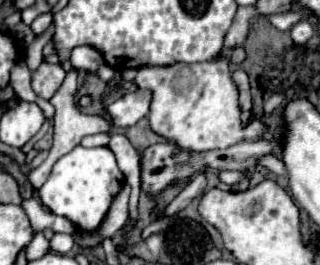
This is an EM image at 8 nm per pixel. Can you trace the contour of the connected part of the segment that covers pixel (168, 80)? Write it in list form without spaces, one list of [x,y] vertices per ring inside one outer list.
[[[225,57],[191,65],[177,63],[171,67],[141,67],[137,71],[135,83],[137,87],[149,89],[153,93],[147,113],[153,133],[177,143],[183,149],[225,149],[245,139],[257,139],[267,129],[263,121],[253,117],[247,127],[241,125],[239,91],[231,79],[229,61]]]

